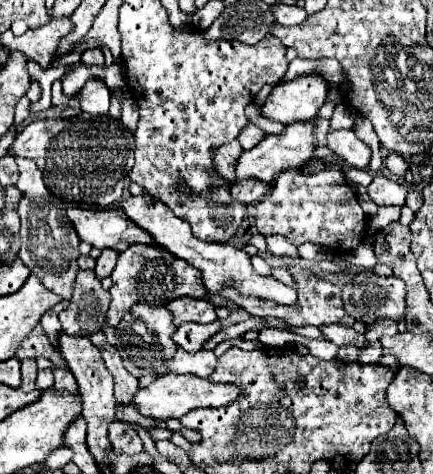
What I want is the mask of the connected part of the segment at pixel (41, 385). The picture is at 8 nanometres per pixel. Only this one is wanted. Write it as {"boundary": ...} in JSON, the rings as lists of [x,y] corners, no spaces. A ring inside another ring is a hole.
{"boundary":[[[44,369],[44,371],[38,371],[38,379],[36,379],[36,387],[40,391],[44,389],[50,389],[54,385],[54,375],[52,375],[52,369]]]}

